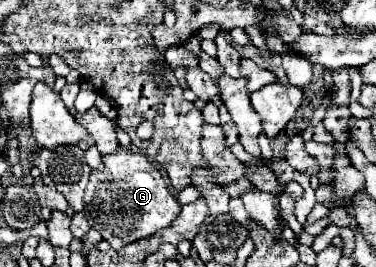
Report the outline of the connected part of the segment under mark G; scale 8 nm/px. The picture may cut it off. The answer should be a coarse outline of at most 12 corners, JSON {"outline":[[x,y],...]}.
{"outline":[[145,155],[103,156],[83,196],[113,250],[153,236],[181,204]]}

